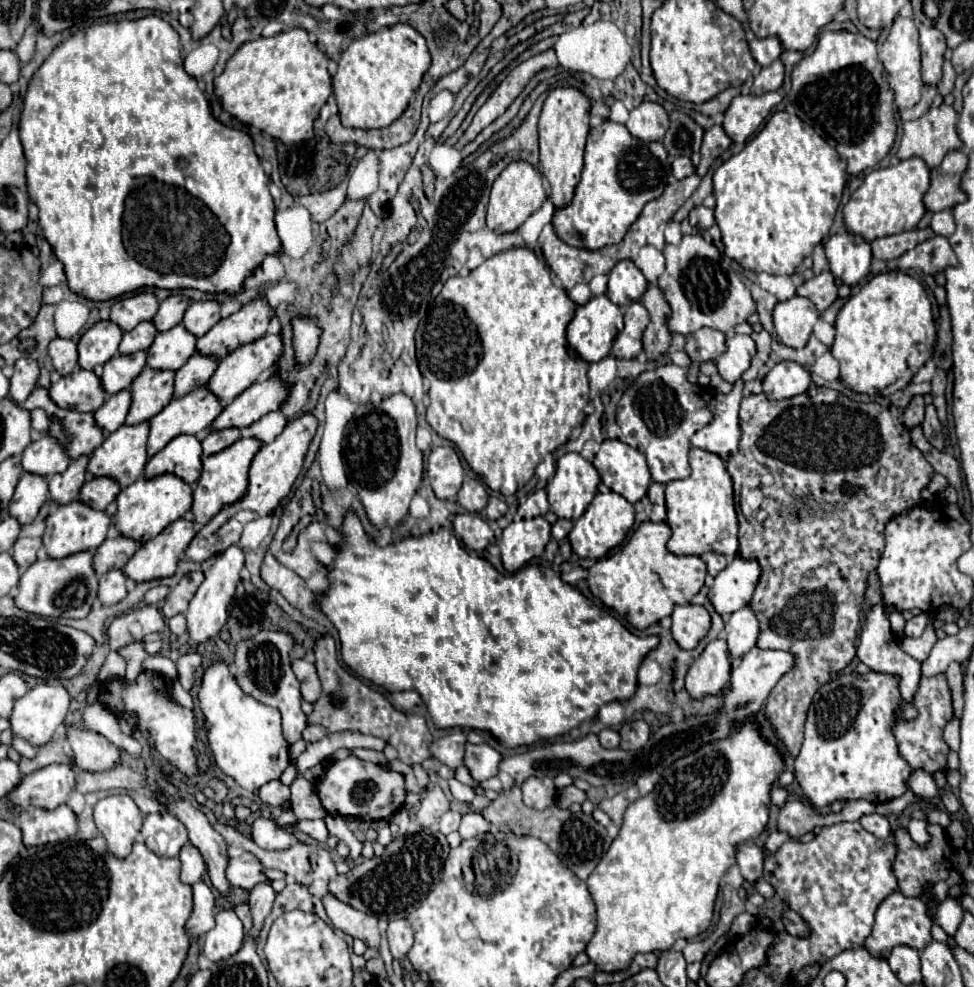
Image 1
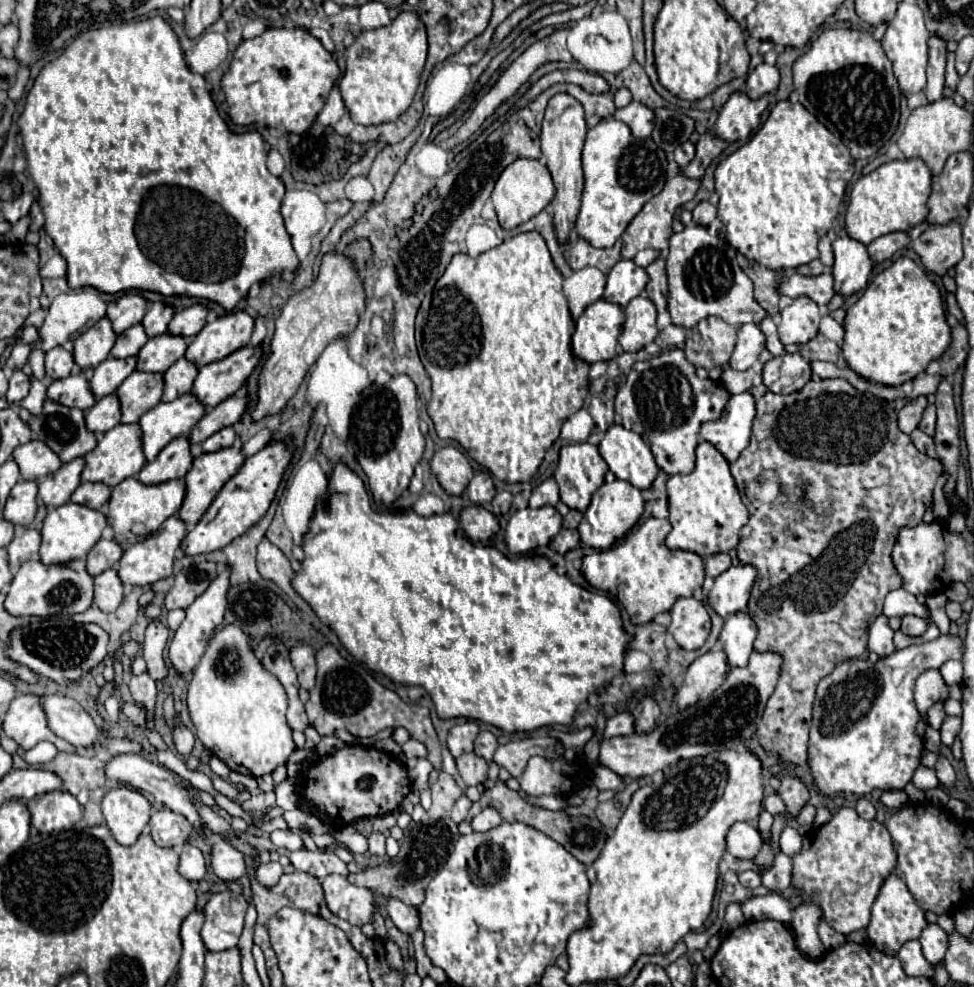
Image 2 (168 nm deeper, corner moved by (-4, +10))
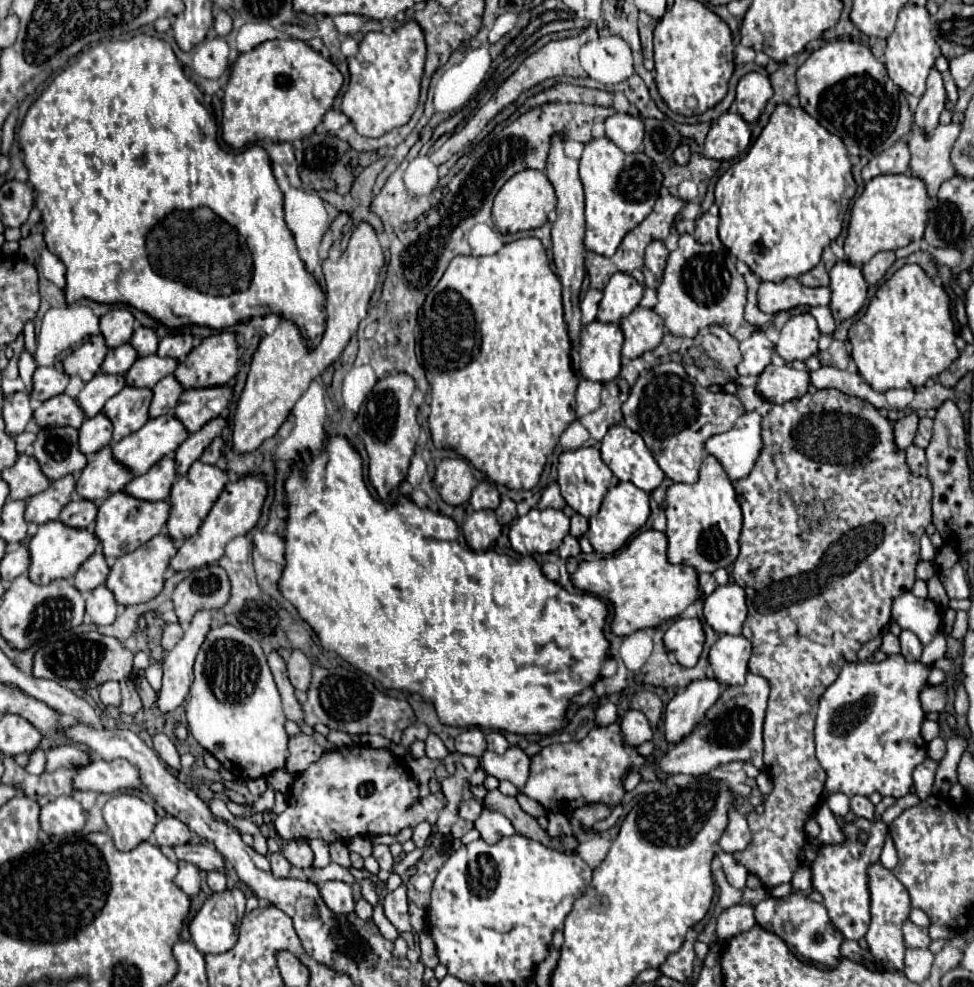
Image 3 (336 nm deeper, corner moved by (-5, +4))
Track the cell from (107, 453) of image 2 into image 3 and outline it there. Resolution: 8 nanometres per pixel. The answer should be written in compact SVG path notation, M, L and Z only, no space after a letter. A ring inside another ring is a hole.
M103 447L87 457L87 465L77 479L77 493L81 499L101 501L121 491L131 477L133 475L113 459L111 447Z

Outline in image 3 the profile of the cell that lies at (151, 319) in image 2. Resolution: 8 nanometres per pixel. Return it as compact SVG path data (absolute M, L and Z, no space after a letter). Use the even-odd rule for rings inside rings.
M137 327L135 329L137 333L133 333L131 337L131 345L135 347L137 355L139 357L145 357L145 355L153 355L157 351L157 335L153 329L149 327Z

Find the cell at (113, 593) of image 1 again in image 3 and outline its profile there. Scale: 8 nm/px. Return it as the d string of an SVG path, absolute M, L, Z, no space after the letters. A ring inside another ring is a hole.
M105 585L93 589L85 595L85 613L93 625L111 625L115 621L117 603Z

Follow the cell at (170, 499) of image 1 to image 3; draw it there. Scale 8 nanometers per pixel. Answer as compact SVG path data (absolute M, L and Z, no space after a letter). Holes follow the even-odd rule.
M123 491L117 495L111 495L105 499L99 507L97 519L95 519L95 537L103 545L103 555L105 557L121 557L125 553L135 551L137 547L145 545L149 539L153 539L157 533L161 533L161 527L165 527L165 515L169 515L169 503L167 501L141 501L135 499ZM137 509L139 515L135 521L129 521L129 511Z

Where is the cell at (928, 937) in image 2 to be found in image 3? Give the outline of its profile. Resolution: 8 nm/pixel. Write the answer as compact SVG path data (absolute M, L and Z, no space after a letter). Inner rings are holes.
M909 919L903 923L903 941L905 941L905 947L929 947L931 943L927 927L919 927Z

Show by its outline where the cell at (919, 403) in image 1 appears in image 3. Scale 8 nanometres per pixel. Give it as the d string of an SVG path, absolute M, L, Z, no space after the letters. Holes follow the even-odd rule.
M915 413L903 417L895 423L893 435L895 435L895 445L899 449L907 449L913 443L913 437L917 433L917 423L919 423L919 417Z

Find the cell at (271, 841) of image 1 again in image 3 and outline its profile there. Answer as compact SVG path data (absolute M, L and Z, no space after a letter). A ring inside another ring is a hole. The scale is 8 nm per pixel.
M287 841L281 851L293 867L307 869L313 865L313 851L307 841Z

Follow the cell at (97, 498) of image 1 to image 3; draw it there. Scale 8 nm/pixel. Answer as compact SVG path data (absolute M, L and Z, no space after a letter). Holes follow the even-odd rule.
M73 499L59 515L59 521L67 527L75 529L87 529L97 517L97 505L89 503L85 499Z

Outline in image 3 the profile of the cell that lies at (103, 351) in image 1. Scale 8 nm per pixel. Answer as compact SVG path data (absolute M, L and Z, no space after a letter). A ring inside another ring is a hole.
M91 335L83 345L79 345L71 355L63 359L63 369L67 375L79 375L83 381L93 379L107 355L105 339L101 335Z

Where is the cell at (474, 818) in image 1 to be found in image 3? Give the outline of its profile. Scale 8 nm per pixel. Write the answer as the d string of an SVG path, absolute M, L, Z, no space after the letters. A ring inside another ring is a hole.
M485 809L481 817L475 821L475 829L481 833L481 839L487 843L497 843L501 837L515 833L511 821L505 815L489 809Z

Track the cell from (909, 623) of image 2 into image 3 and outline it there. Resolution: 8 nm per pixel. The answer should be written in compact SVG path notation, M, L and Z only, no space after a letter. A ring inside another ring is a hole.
M903 631L899 639L901 639L901 655L905 657L905 661L919 661L923 647L917 635L913 635L911 631Z

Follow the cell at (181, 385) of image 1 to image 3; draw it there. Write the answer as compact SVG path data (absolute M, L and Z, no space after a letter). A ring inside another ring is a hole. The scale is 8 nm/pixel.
M173 375L161 379L153 389L153 401L149 405L149 417L155 419L155 417L161 417L161 415L167 415L175 409L177 405L177 399L181 395L181 385L177 383L177 379Z

